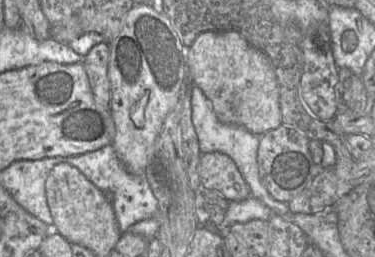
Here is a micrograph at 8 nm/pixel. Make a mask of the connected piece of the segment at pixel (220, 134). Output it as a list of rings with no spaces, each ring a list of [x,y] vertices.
[[[193,85],[191,88],[192,122],[195,127],[201,153],[222,152],[227,154],[241,172],[247,182],[251,195],[260,200],[277,214],[288,214],[290,209],[287,203],[273,198],[260,180],[257,154],[261,135],[256,135],[246,128],[221,122],[214,112],[212,102],[203,91]]]

